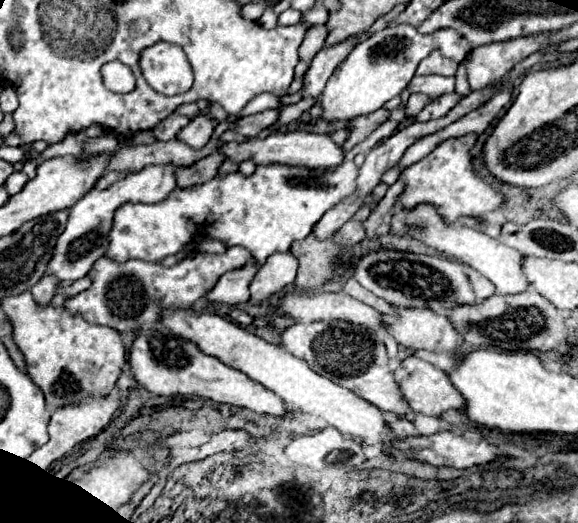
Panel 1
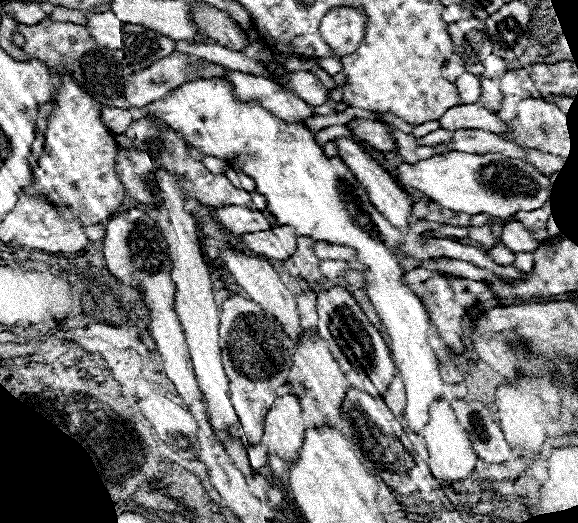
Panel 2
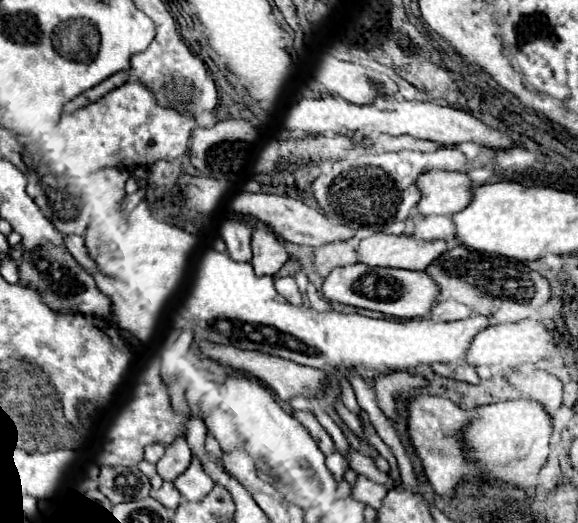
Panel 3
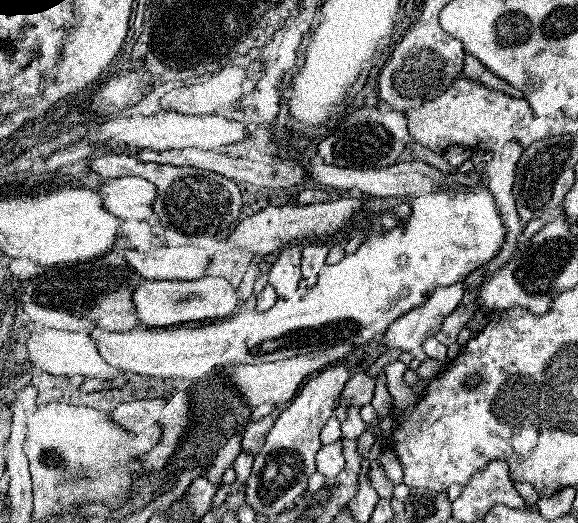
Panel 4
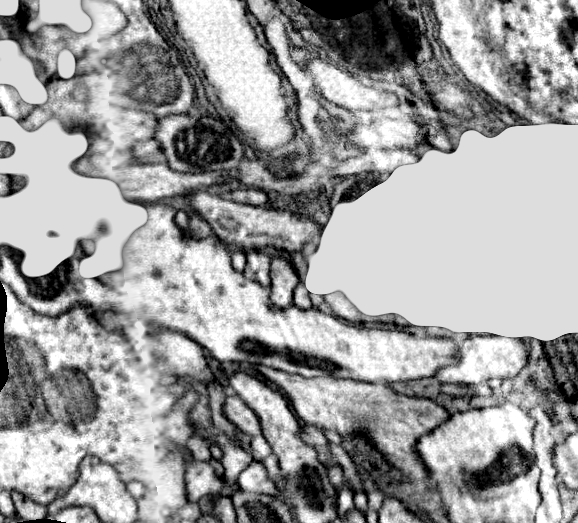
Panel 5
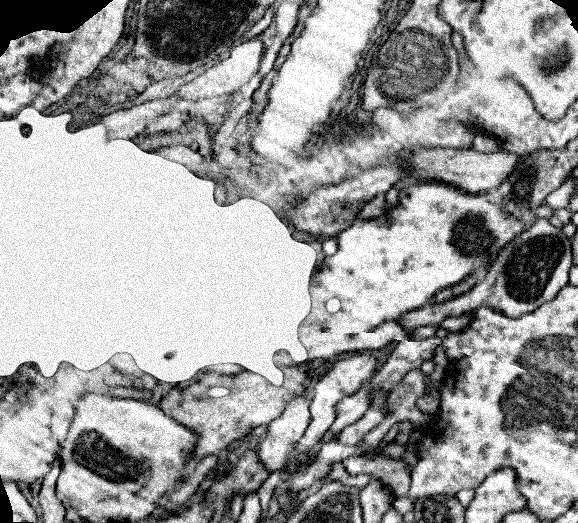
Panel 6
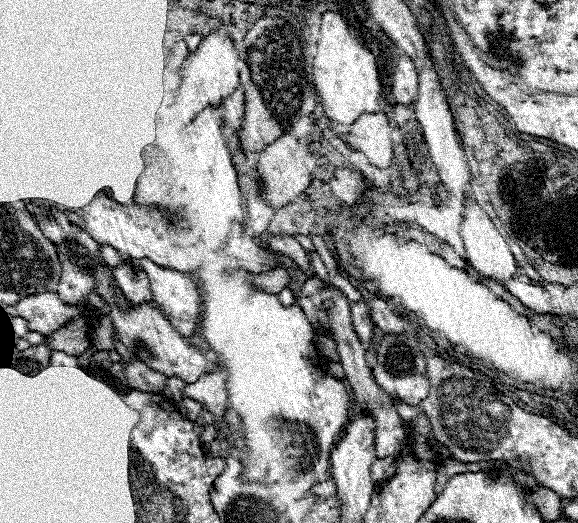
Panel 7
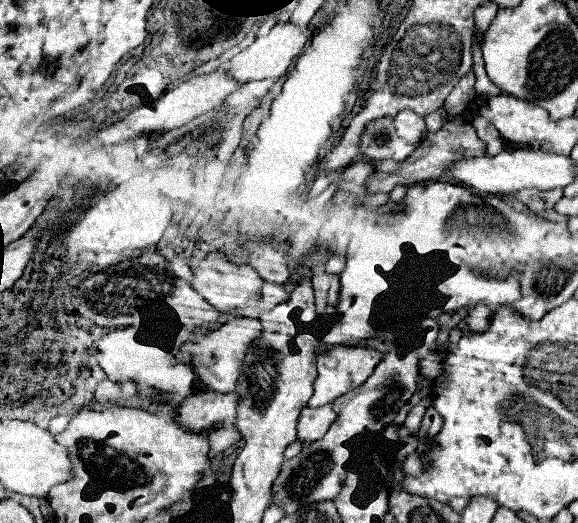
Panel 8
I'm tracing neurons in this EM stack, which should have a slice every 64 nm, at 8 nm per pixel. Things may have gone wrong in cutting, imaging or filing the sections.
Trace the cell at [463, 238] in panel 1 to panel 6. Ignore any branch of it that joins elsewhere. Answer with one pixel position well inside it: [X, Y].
[437, 236]

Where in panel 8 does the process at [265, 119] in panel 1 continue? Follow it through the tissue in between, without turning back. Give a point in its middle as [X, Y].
[313, 422]

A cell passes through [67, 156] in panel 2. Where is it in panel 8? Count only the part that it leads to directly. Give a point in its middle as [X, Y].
[525, 126]

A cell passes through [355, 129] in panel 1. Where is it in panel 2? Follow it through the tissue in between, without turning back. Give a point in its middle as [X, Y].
[440, 213]

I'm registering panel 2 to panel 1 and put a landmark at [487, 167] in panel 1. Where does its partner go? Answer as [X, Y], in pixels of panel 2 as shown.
[489, 329]

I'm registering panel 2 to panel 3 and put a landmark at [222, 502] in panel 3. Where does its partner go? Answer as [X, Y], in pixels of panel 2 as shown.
[515, 114]

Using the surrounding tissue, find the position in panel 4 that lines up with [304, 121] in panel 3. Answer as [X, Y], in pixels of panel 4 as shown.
[245, 136]

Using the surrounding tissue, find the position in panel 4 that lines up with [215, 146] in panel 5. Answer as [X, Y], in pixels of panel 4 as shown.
[353, 144]

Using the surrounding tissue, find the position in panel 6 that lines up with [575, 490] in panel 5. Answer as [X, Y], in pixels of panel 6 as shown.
[23, 479]

